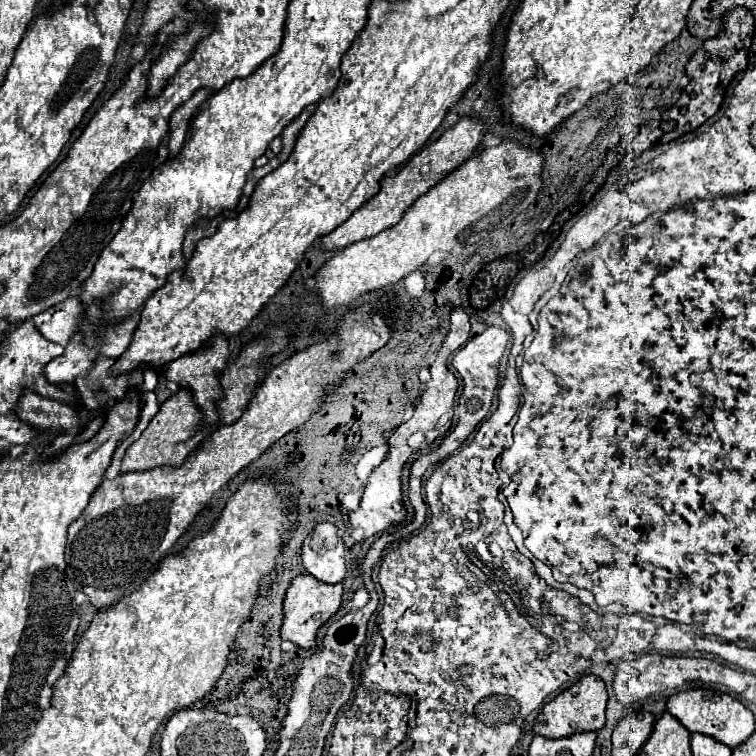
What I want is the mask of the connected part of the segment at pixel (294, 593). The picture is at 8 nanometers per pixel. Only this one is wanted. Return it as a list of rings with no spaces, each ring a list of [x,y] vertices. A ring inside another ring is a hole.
[[[300,574],[296,576],[284,596],[284,622],[280,628],[282,640],[290,640],[302,648],[314,648],[316,642],[316,632],[318,628],[340,608],[342,600],[342,584],[324,584],[316,580],[312,574]]]

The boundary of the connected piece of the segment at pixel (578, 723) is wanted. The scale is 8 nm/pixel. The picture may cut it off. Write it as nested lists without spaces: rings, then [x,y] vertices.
[[[582,676],[576,684],[566,688],[554,700],[550,700],[534,722],[534,732],[546,738],[564,738],[574,732],[588,732],[600,730],[604,726],[604,712],[606,712],[606,686],[598,676]]]

